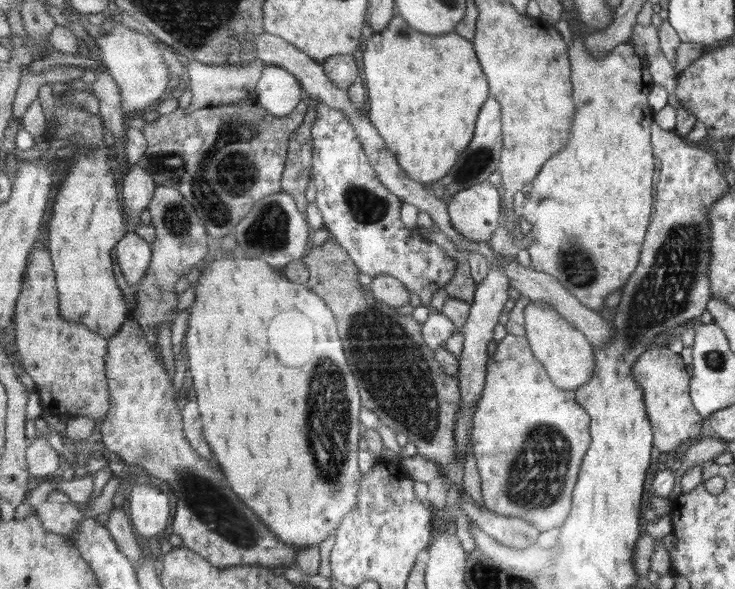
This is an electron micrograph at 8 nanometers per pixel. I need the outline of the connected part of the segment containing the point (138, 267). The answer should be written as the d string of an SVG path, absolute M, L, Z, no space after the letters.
M127 233L116 247L117 260L129 286L139 288L150 267L153 245L145 242L139 234Z

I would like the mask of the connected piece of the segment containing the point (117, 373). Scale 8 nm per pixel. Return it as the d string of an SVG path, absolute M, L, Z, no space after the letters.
M132 316L123 324L119 333L109 339L106 375L109 381L111 408L101 424L102 444L117 454L126 466L140 466L159 480L165 480L176 495L176 513L172 521L172 532L182 538L183 546L206 557L217 568L243 565L261 565L269 569L298 566L299 548L287 544L263 522L257 514L247 508L229 486L223 470L217 478L213 464L191 446L183 432L183 416L177 406L177 391L173 388L173 377L169 376L165 364L159 360L158 352L143 332L140 322Z

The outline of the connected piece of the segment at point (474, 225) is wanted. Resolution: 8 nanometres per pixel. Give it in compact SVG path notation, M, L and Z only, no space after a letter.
M481 181L451 196L447 203L451 226L471 242L488 242L498 228L500 193L497 187Z

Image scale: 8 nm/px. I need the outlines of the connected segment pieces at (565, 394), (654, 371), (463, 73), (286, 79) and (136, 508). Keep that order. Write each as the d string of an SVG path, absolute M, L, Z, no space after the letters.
M507 334L497 344L492 344L484 374L484 385L469 431L483 508L501 516L523 518L539 532L557 528L569 512L571 486L575 484L581 456L590 443L588 414L575 402L573 392L563 391L549 380L524 337Z
M643 354L643 356L639 355L630 369L631 377L642 390L643 404L652 432L652 446L657 448L660 453L675 450L679 444L683 444L689 438L695 438L701 432L703 418L695 410L688 393L689 369L684 366L683 362L681 368L679 368L679 364L681 364L679 356L645 356Z
M398 14L385 30L374 32L365 41L360 62L368 88L368 114L373 126L385 139L388 149L411 177L426 186L445 178L457 162L458 155L469 146L478 112L483 100L490 94L473 44L453 31L443 35L428 35L413 28Z
M271 65L265 67L255 96L271 114L288 117L303 102L303 89L294 73Z
M149 482L141 485L131 485L129 493L130 518L135 530L143 537L146 543L149 538L154 540L157 534L161 534L167 528L167 524L169 524L169 518L171 518L171 498Z

